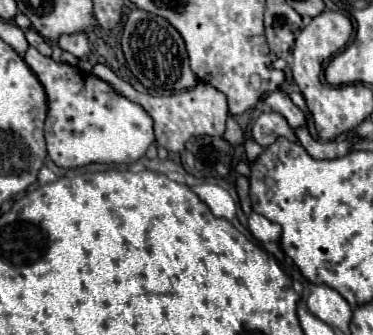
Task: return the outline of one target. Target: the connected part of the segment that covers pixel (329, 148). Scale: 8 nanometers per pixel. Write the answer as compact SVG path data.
M298 127L296 137L298 137L300 145L308 151L308 155L314 157L314 159L336 159L336 157L344 157L350 151L350 143L348 141L320 143L318 139L314 139L310 135L310 131L306 127Z

